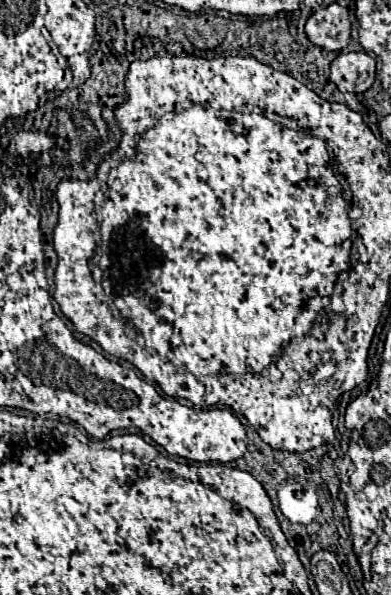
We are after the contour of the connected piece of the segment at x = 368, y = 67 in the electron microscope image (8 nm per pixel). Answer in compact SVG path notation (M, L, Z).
M339 53L331 63L331 81L343 93L363 93L375 81L375 59L367 53Z

